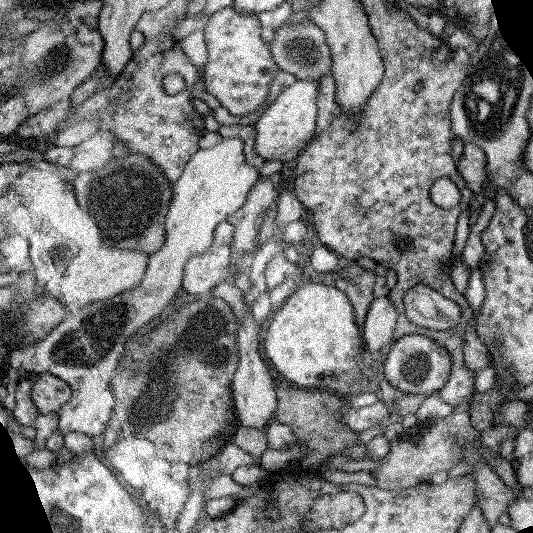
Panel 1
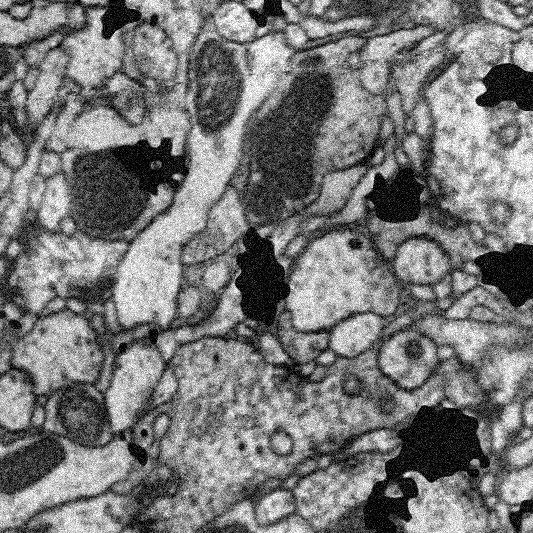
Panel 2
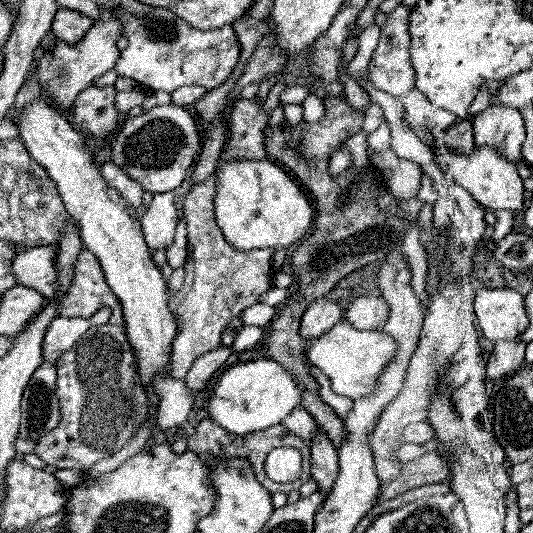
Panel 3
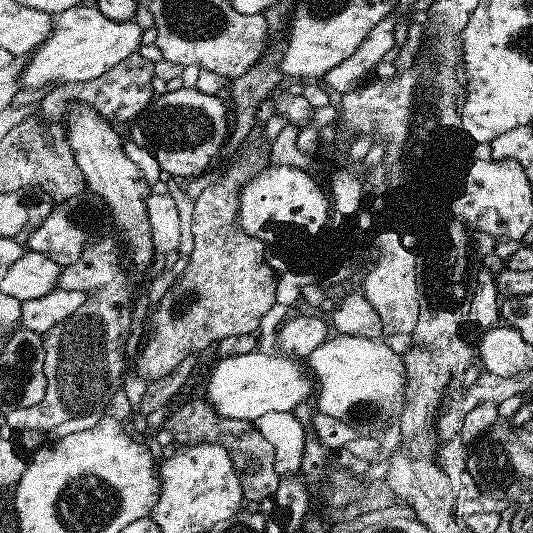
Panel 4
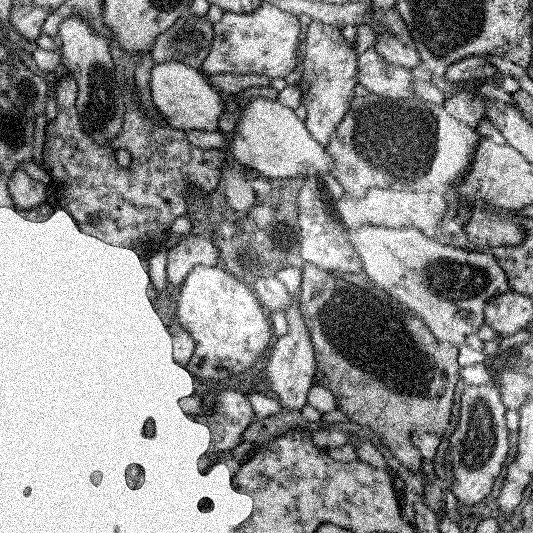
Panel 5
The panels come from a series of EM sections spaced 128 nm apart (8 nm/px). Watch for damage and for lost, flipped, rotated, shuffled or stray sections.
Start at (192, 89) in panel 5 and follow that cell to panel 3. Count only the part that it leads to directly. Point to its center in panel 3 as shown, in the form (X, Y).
(253, 394)

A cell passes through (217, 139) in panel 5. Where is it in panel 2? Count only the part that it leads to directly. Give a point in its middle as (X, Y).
(166, 385)

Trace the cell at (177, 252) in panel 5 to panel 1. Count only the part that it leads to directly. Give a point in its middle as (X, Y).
(357, 285)

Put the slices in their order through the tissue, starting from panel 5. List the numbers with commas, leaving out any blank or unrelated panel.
5, 2, 1, 3, 4

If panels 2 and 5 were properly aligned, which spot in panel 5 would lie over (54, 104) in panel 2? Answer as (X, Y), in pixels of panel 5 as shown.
(491, 122)

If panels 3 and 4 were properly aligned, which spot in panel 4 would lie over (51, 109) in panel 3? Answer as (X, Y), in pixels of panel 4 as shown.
(77, 78)

